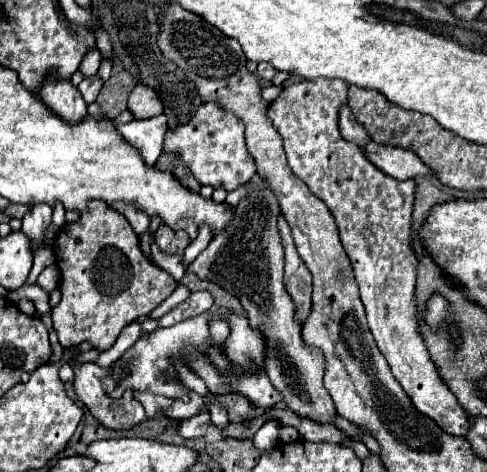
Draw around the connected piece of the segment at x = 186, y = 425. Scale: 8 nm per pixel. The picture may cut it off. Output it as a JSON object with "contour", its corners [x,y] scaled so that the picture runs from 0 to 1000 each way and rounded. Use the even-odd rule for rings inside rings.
{"contour":[[[415,873],[415,877],[407,877],[407,881],[374,894],[374,903],[370,903],[370,924],[378,924],[378,928],[419,924],[427,898],[431,898],[431,877],[427,877],[427,873]]]}

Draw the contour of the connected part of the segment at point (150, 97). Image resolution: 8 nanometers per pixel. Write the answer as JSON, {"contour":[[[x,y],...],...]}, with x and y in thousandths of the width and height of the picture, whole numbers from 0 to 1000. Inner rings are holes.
{"contour":[[[287,178],[263,203],[263,233],[279,254],[300,254],[333,242],[333,216],[316,191]]]}

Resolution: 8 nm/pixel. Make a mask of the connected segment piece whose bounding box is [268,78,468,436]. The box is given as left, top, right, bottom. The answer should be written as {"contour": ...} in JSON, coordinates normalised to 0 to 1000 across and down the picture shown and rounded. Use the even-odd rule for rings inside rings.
{"contour":[[[669,165],[595,178],[559,216],[550,246],[583,292],[583,318],[600,364],[674,436],[694,475],[698,508],[727,564],[756,691],[780,746],[797,763],[809,801],[825,814],[858,873],[887,886],[912,915],[953,924],[961,877],[908,801],[899,801],[858,703],[858,682],[850,678],[846,627],[854,610],[858,542],[846,525],[846,445],[854,386],[817,386],[784,369],[784,360],[760,347],[739,309],[710,301],[698,288],[694,242],[710,220],[710,191],[710,174]]]}

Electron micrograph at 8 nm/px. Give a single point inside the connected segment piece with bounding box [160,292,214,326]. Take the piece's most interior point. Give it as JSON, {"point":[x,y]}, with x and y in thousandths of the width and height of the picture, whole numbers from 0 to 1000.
{"point":[409,640]}

